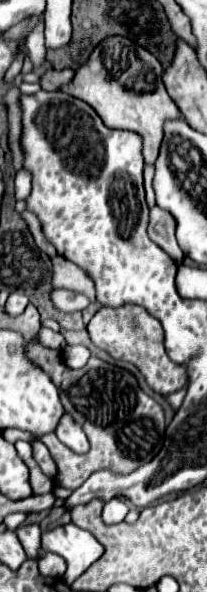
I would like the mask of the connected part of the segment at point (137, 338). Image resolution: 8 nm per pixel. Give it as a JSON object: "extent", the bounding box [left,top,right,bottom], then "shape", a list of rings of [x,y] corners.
{"extent":[87,304,189,396],"shape":[[[125,304],[125,306],[119,306],[119,308],[103,306],[91,318],[87,330],[89,330],[91,342],[97,348],[105,350],[111,358],[135,364],[141,370],[141,374],[145,376],[147,384],[157,394],[167,396],[171,392],[187,388],[189,378],[185,374],[185,366],[179,366],[179,364],[169,360],[169,356],[165,352],[165,344],[163,344],[163,340],[165,340],[163,326],[161,326],[161,322],[157,318],[149,316],[143,306],[137,306],[137,304]]]}

